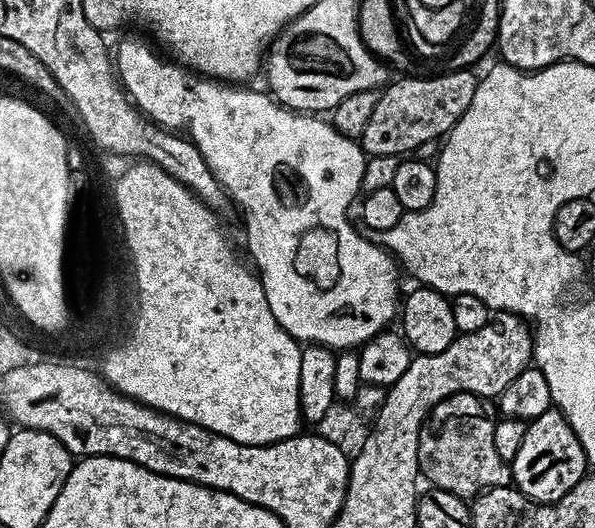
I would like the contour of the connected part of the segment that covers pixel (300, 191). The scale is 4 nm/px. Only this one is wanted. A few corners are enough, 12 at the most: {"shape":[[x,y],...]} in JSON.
{"shape":[[114,48],[133,104],[244,215],[270,314],[356,350],[401,299],[348,217],[359,140],[267,91]]}

